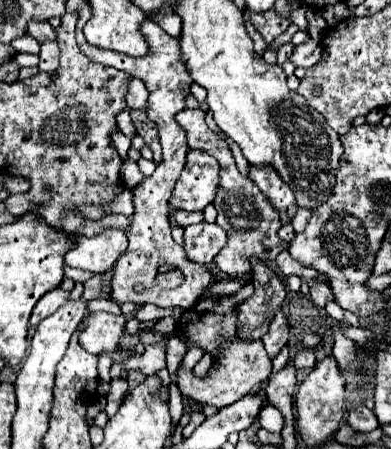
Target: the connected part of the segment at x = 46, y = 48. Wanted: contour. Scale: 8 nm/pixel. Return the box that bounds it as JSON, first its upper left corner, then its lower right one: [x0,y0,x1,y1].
[40,41,58,73]

